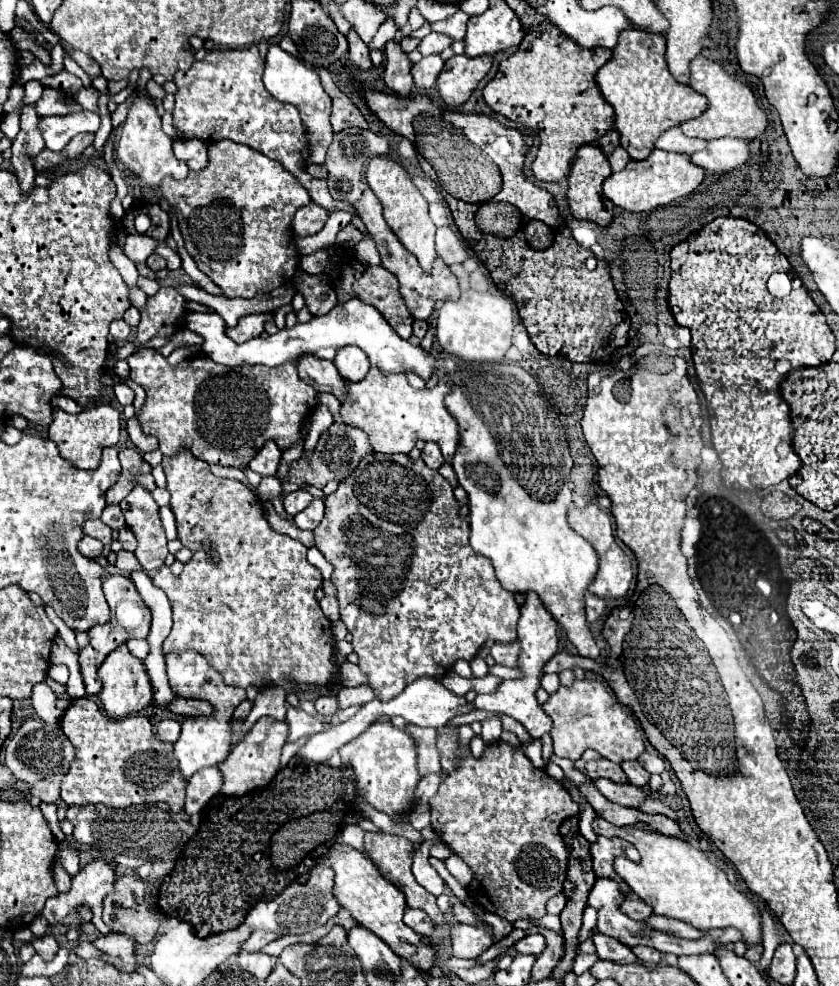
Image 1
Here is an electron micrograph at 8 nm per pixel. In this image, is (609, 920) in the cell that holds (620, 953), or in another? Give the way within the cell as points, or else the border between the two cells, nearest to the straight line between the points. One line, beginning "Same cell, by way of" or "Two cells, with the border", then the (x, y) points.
Two cells, with the border (598, 930), (632, 948)

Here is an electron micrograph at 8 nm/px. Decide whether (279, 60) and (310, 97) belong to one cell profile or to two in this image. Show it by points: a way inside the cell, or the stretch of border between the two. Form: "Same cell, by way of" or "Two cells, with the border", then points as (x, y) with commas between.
Same cell, by way of (289, 80)

